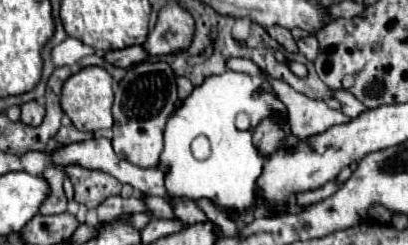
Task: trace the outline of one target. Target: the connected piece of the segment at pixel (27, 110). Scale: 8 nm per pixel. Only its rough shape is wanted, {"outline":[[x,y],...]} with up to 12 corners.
{"outline":[[38,102],[22,104],[22,122],[38,126],[44,106]]}

